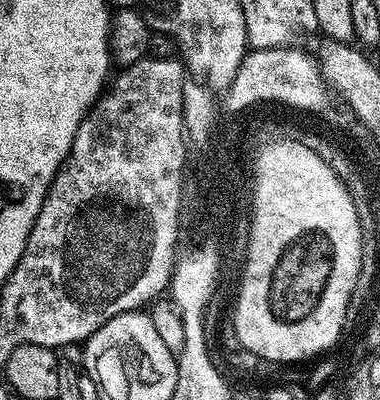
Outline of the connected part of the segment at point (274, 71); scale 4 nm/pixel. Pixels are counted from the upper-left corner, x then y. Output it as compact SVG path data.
M296 46L281 48L263 48L261 50L250 50L245 60L239 65L239 73L235 73L235 81L229 86L223 96L223 103L233 111L241 111L244 107L256 108L256 103L271 103L267 105L279 105L275 103L286 103L289 107L295 107L301 113L312 113L317 111L325 103L325 91L327 84L316 58L313 59L307 52L301 51Z

